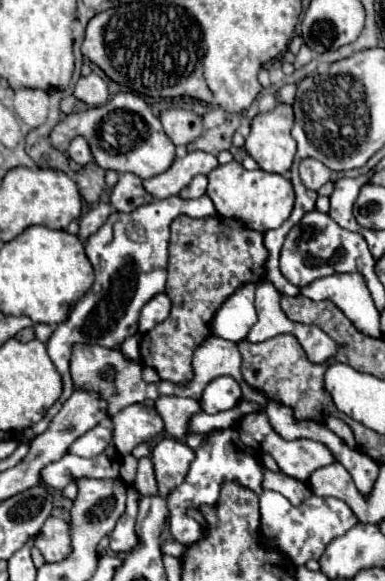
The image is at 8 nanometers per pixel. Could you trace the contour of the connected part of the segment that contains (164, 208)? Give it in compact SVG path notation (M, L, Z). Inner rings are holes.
M203 195L199 199L181 199L181 197L167 197L161 201L153 201L149 205L141 205L137 207L133 213L111 213L111 217L105 221L105 225L93 233L87 243L85 243L85 253L95 269L95 283L91 287L91 291L73 307L73 311L69 313L69 317L59 323L51 335L51 339L47 341L47 353L55 365L55 369L59 371L59 375L63 377L63 395L59 397L59 401L55 401L51 405L51 409L45 413L45 417L37 423L33 423L31 427L19 431L17 435L21 439L35 439L37 435L41 435L49 421L57 415L57 411L61 409L61 403L65 403L65 399L73 393L75 385L69 373L69 357L71 357L71 349L75 343L83 343L83 345L101 345L107 349L113 349L117 345L121 345L123 339L131 337L137 333L137 319L139 319L139 311L141 307L157 293L165 293L165 279L167 279L167 245L169 245L169 225L177 215L189 215L189 217L217 217L217 209L213 207L213 201Z

